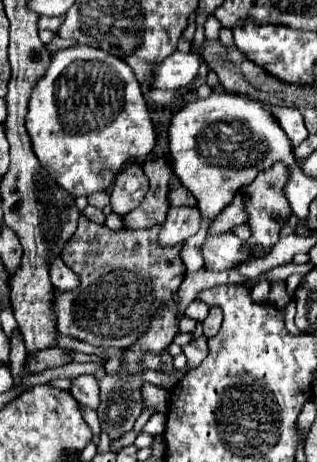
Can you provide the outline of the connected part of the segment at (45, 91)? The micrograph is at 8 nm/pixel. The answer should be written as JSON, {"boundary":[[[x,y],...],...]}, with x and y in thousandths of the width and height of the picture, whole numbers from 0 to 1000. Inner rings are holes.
{"boundary":[[[256,95],[218,100],[161,121],[155,147],[117,173],[91,212],[85,290],[136,364],[237,429],[338,411],[401,355],[457,351],[489,316],[476,242],[438,195],[438,177],[426,177],[426,160],[413,160],[413,147],[356,117]]]}

